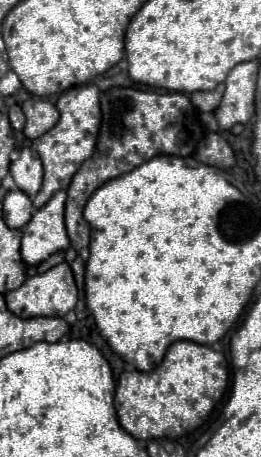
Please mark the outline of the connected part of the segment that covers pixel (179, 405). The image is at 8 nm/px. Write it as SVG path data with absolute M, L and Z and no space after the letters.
M176 341L170 345L162 365L152 373L126 371L116 387L116 413L122 429L138 441L158 437L176 439L196 431L208 419L216 401L228 385L226 357L206 345L192 341Z

